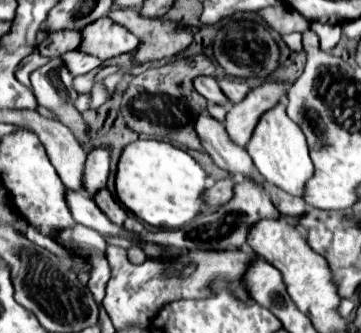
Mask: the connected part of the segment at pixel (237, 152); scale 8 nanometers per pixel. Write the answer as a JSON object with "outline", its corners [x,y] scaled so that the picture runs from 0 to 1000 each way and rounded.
{"outline":[[[554,339],[543,351],[543,399],[560,423],[560,441],[565,453],[587,471],[587,483],[626,508],[637,526],[654,532],[670,526],[670,532],[693,532],[693,538],[709,538],[720,544],[720,520],[704,508],[704,489],[687,465],[687,453],[676,441],[659,441],[648,435],[637,417],[632,417],[632,399],[620,387],[620,369],[598,363],[582,339]]]}

